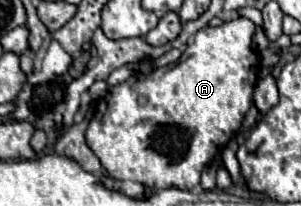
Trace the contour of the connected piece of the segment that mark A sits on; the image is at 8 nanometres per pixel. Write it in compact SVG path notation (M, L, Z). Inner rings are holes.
M240 16L222 22L216 28L202 28L184 52L184 62L154 68L150 74L132 74L126 82L108 86L104 98L94 102L94 118L86 130L86 142L100 164L116 180L134 180L154 188L194 190L200 184L202 170L222 154L230 138L240 130L244 114L252 104L252 90L258 82L260 54L252 46L254 22ZM136 96L148 96L146 106L136 104Z

